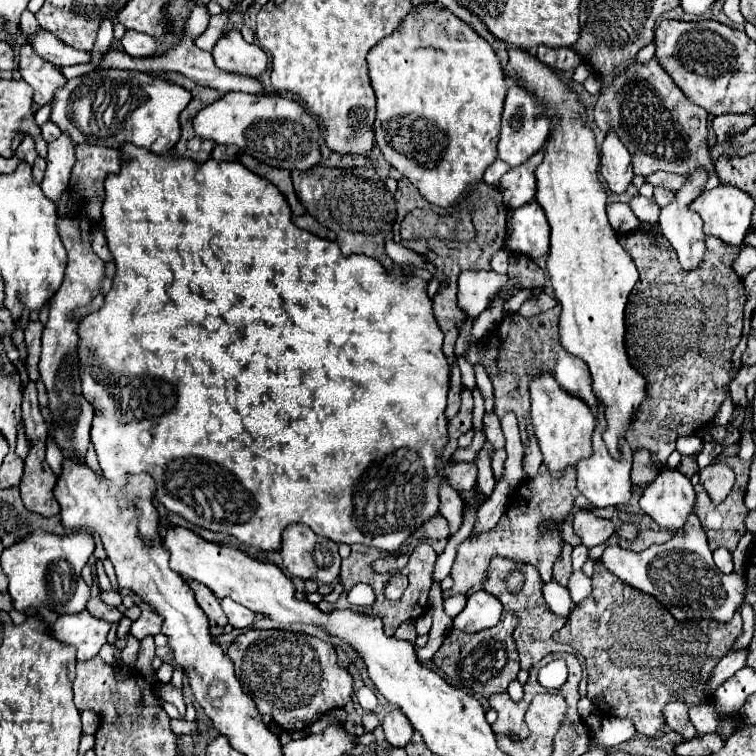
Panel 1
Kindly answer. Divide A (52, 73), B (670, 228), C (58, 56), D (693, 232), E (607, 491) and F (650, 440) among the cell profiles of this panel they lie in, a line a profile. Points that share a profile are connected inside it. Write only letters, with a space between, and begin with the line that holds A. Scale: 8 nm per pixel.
A
B D
C
E
F

